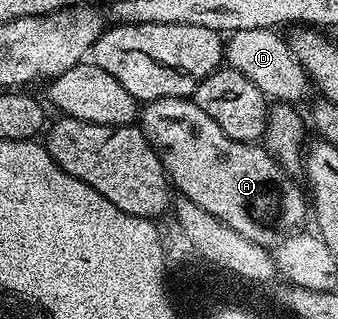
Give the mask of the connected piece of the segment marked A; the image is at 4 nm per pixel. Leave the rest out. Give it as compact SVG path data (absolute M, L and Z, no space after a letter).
M163 97L162 99L149 101L139 110L138 124L141 131L146 135L146 139L152 144L152 148L156 150L156 153L160 157L160 162L164 165L164 172L168 174L168 180L174 186L175 192L179 194L179 196L198 203L198 207L202 207L202 211L210 211L210 215L214 215L214 219L226 223L226 227L234 227L234 231L238 231L238 235L246 235L246 239L268 247L279 241L282 235L287 235L299 230L301 226L303 226L300 224L303 223L304 216L306 216L307 213L309 216L310 205L306 200L305 192L302 189L300 191L299 187L288 178L291 177L289 170L283 169L279 163L272 158L271 153L268 152L263 144L230 139L230 135L226 135L226 131L222 131L222 127L218 127L218 123L214 123L214 119L210 119L210 115L206 115L206 111L202 111L202 107L198 107L195 100L187 97Z

